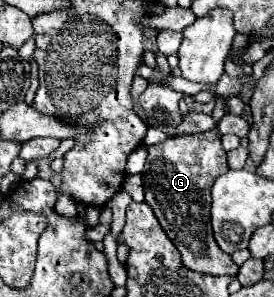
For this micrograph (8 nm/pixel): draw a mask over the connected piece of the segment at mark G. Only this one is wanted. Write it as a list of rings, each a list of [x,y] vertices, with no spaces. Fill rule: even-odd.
[[[217,125],[204,133],[176,135],[168,141],[150,145],[148,161],[142,173],[146,203],[154,209],[164,233],[180,251],[184,267],[214,277],[236,275],[238,265],[216,245],[210,227],[210,187],[228,171],[226,151],[222,149]]]

